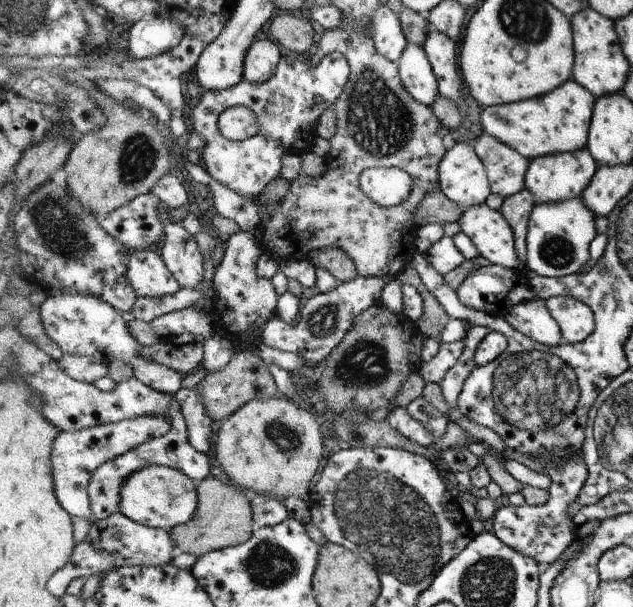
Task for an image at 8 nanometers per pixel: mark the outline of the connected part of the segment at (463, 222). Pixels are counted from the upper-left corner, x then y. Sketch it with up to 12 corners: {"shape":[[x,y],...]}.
{"shape":[[485,203],[464,209],[458,225],[480,256],[526,270],[513,228]]}

